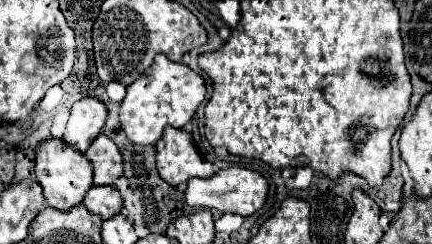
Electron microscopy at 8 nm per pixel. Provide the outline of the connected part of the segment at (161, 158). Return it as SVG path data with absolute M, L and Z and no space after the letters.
M166 127L160 141L156 143L156 169L160 177L174 187L186 183L192 177L214 175L212 163L198 155L192 135L176 127Z

